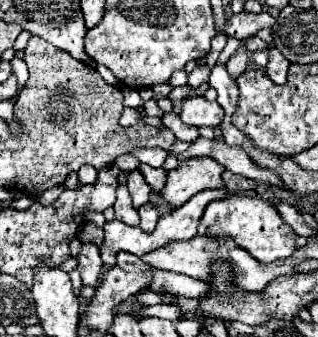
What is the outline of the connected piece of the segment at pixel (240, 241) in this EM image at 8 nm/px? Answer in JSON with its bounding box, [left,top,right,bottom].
[198,194,296,264]

